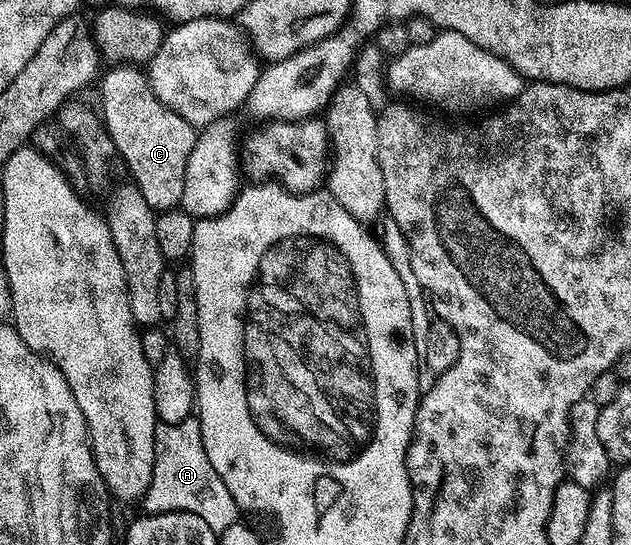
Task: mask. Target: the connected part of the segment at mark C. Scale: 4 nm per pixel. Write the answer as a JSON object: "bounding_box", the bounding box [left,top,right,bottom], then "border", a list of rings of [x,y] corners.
{"bounding_box":[98,64,197,211],"border":[[[116,64],[107,74],[102,74],[98,82],[99,93],[103,96],[103,111],[101,109],[101,120],[107,129],[108,135],[112,137],[115,144],[115,153],[123,156],[127,169],[131,172],[130,180],[139,188],[145,203],[156,211],[174,209],[182,202],[185,191],[185,167],[189,163],[189,155],[195,146],[197,136],[196,126],[185,123],[177,111],[165,107],[157,95],[153,95],[150,83],[147,82],[147,74],[142,68],[134,65]]]}

